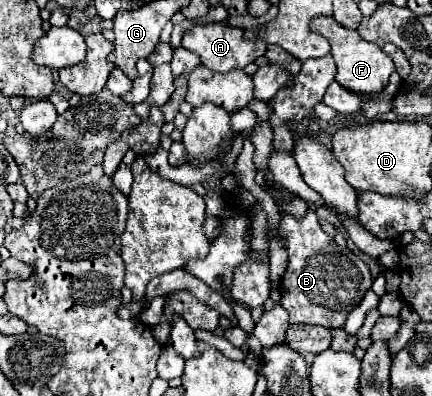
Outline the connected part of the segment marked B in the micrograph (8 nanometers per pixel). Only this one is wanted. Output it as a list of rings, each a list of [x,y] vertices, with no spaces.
[[[308,211],[304,219],[284,217],[280,227],[288,247],[288,269],[282,279],[282,307],[290,313],[290,323],[320,325],[326,329],[338,329],[346,323],[348,313],[364,299],[372,287],[372,275],[368,265],[346,247],[338,247],[334,239],[322,231],[314,211]]]

